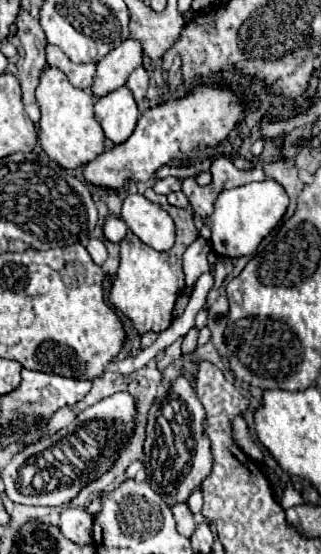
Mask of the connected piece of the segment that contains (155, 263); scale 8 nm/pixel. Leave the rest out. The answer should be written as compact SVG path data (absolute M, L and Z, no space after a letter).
M153 188L145 190L145 198L159 204L173 220L175 220L175 228L177 228L177 240L175 246L169 252L157 252L153 248L149 248L147 244L143 244L135 234L127 234L121 242L121 264L117 270L117 278L113 282L109 300L111 304L123 312L135 326L137 334L145 334L145 332L163 332L171 326L173 322L173 306L179 298L179 294L185 288L185 276L183 276L183 268L181 268L181 256L185 252L185 248L197 240L199 232L193 224L193 216L187 210L181 208L171 208L167 204L165 196L159 196L153 192Z

